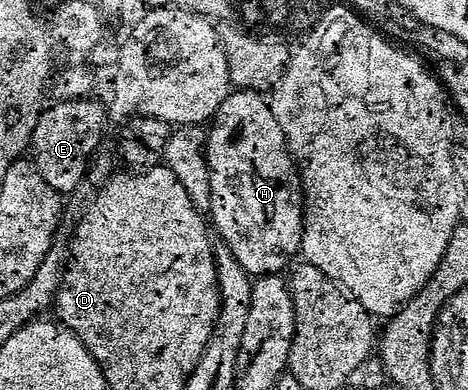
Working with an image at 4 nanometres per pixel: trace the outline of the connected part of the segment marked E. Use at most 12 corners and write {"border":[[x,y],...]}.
{"border":[[62,98],[37,117],[31,158],[73,193],[105,135],[107,107]]}

